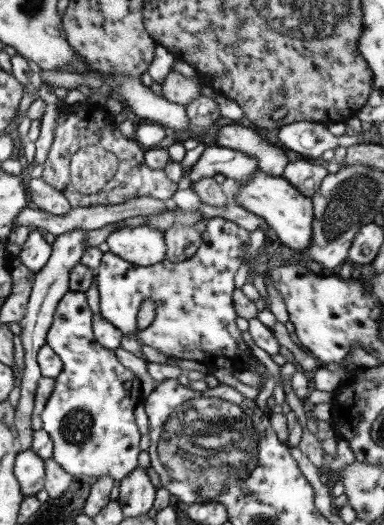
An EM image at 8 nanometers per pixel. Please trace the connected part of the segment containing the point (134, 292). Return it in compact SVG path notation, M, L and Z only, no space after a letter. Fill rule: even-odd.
M208 221L198 249L188 260L170 262L164 258L150 266L132 265L109 251L102 254L96 267L99 313L124 336L136 331L142 343L166 356L194 362L214 362L216 358L222 358L228 362L222 364L222 368L243 370L242 364L254 357L234 324L236 313L231 294L235 289L232 277L249 248L247 234L238 225ZM146 298L154 302L155 313L147 328L138 331L136 312Z

